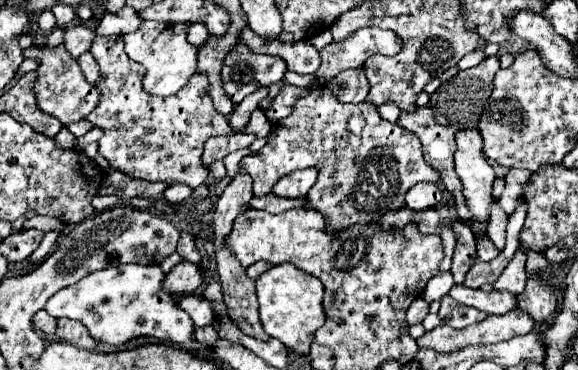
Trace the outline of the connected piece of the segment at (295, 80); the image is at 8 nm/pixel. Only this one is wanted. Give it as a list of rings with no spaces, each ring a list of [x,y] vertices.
[[[287,71],[286,75],[284,75],[284,79],[286,79],[286,83],[289,83],[301,88],[310,87],[317,82],[317,79],[314,74],[300,75],[292,71]]]

